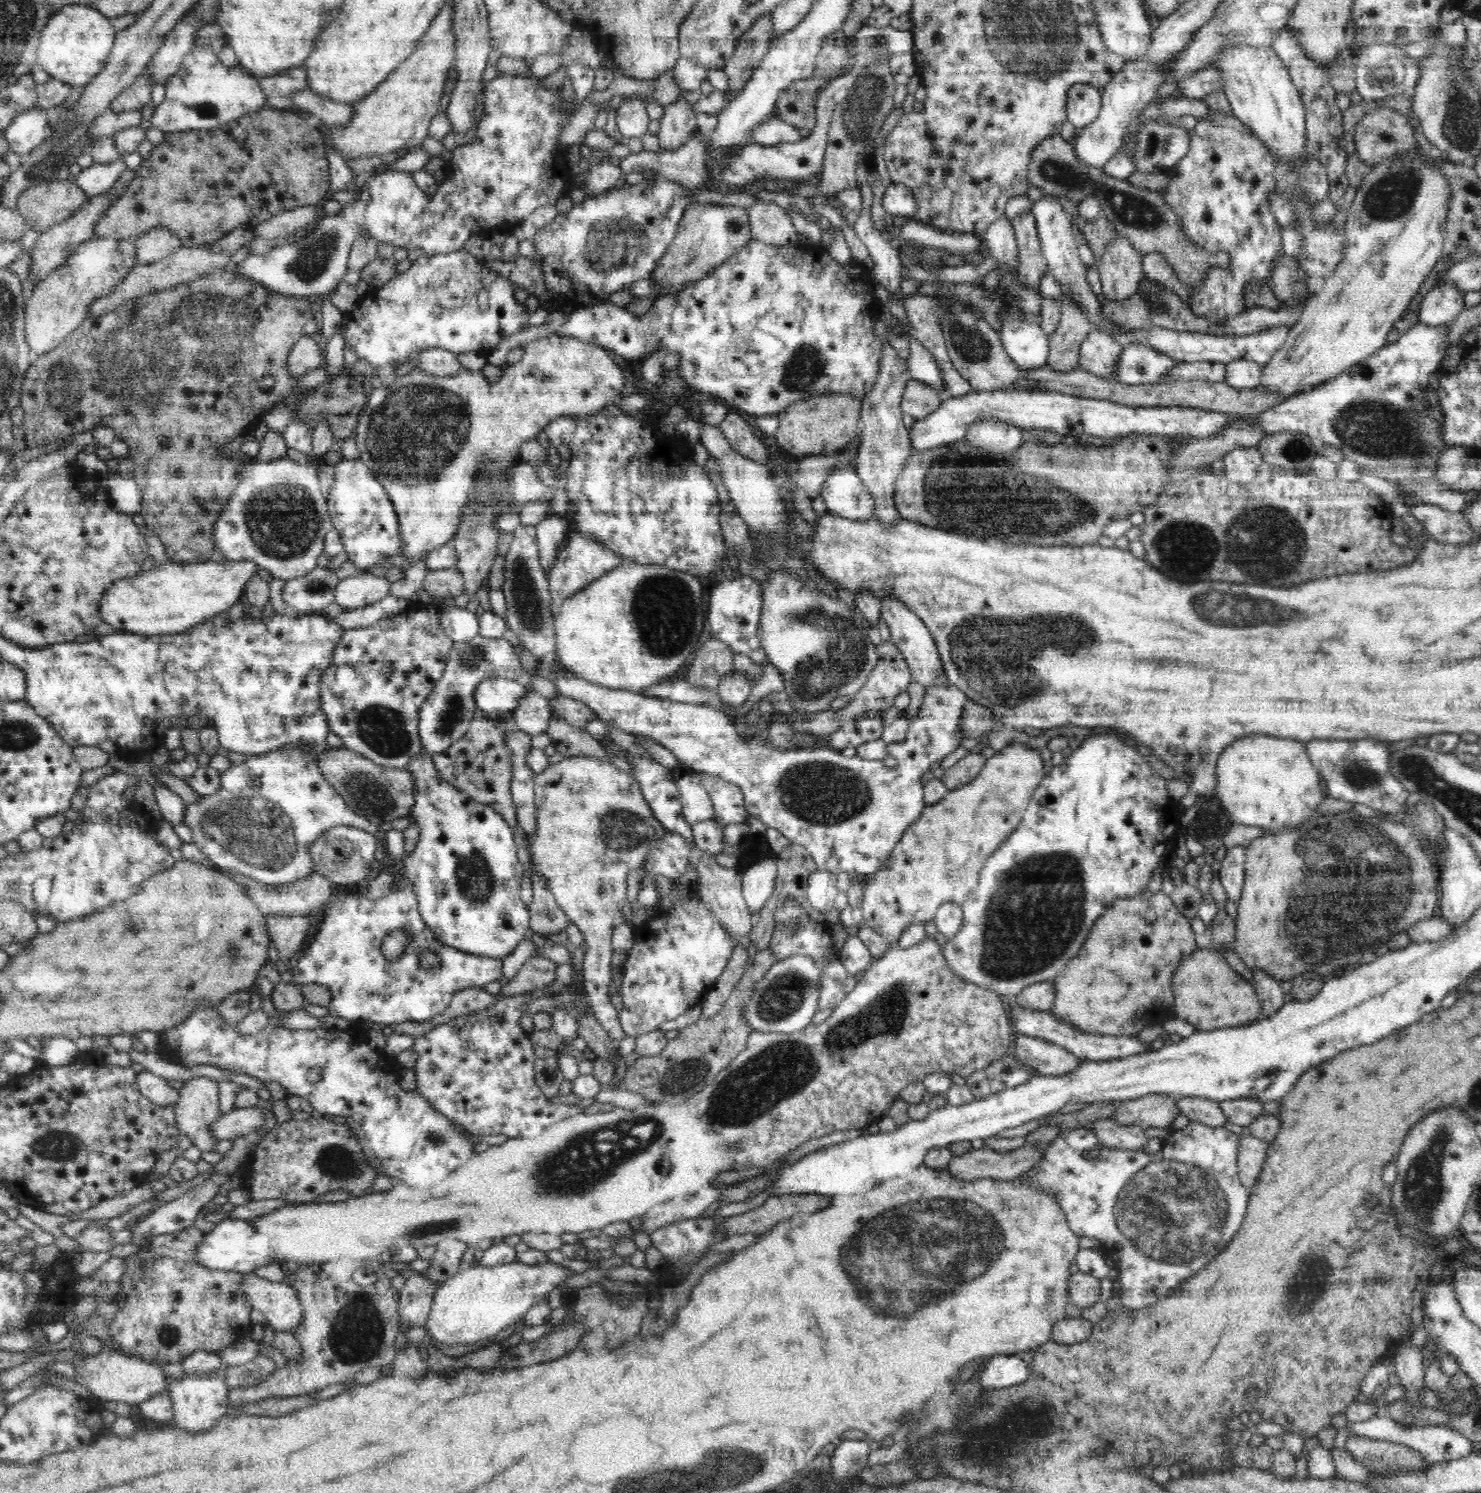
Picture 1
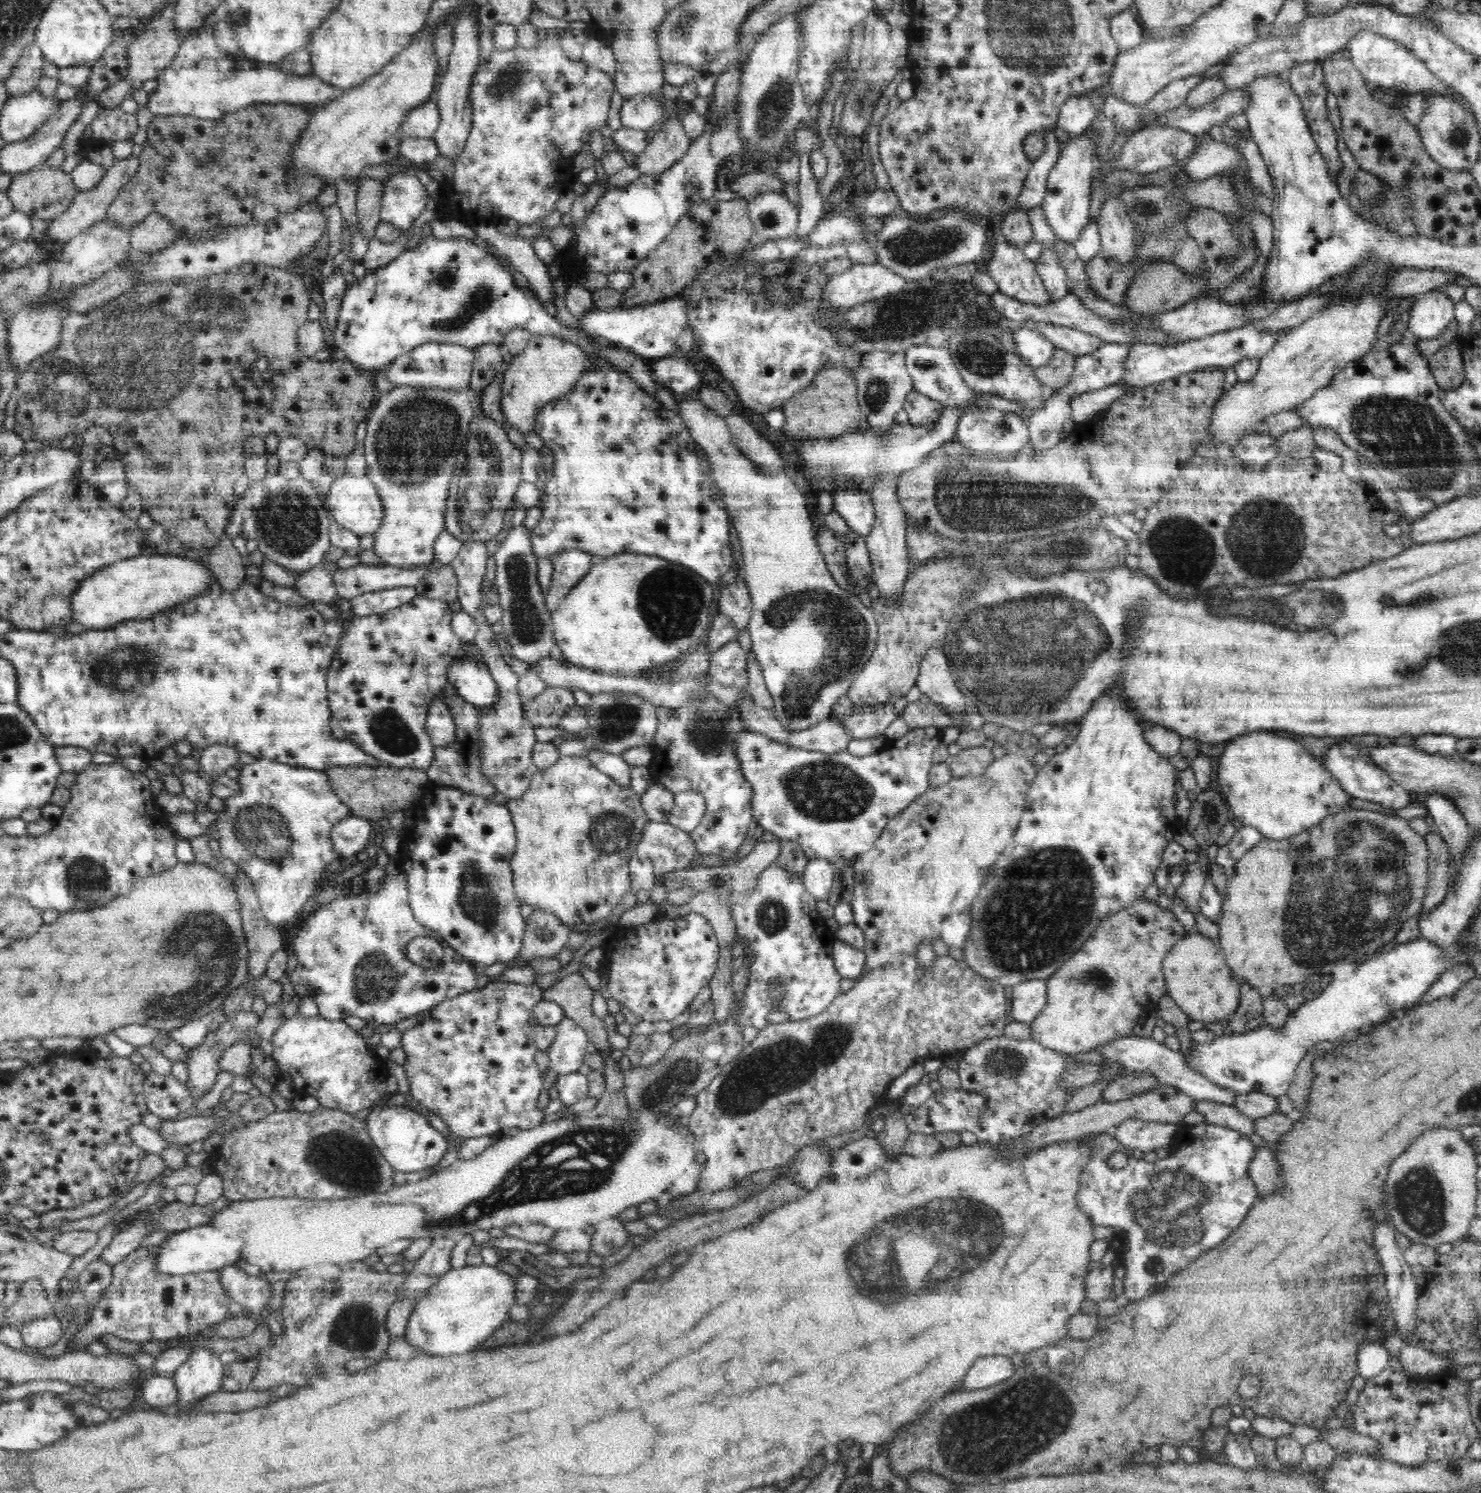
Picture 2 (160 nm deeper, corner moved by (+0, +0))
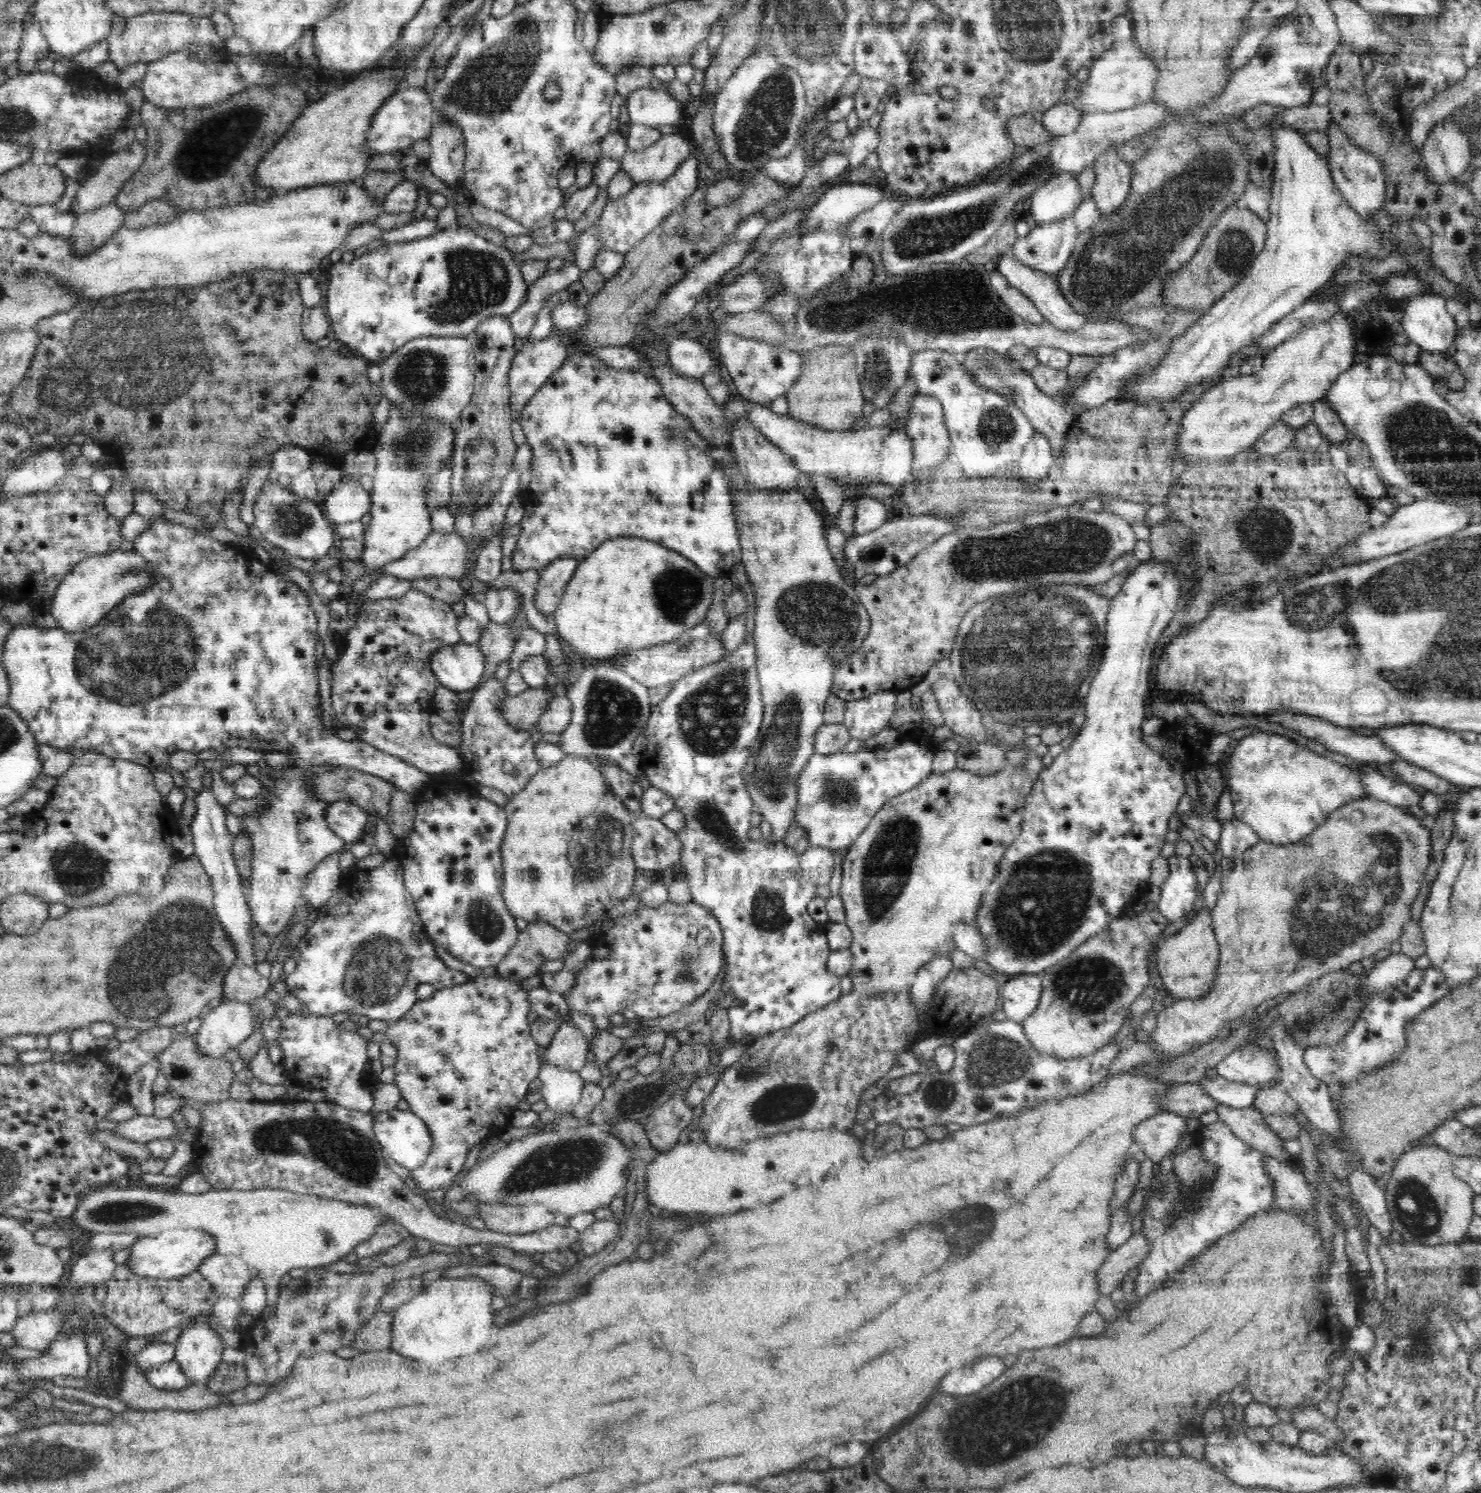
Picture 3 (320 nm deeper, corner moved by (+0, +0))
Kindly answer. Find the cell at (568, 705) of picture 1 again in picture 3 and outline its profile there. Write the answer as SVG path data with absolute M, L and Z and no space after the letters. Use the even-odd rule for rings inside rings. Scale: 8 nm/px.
M544 687L529 688L516 696L508 696L499 706L500 715L516 730L529 730L544 714L554 694Z

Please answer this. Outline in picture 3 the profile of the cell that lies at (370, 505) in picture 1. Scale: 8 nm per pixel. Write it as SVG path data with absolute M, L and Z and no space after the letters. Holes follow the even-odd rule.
M346 478L320 503L326 518L337 525L356 522L372 512L372 495L359 482Z

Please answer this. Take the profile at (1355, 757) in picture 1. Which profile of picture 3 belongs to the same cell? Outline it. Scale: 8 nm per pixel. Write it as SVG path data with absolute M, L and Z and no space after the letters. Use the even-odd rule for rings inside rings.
M1360 764L1360 771L1360 779L1366 789L1365 796L1405 808L1420 804L1420 794L1410 784L1392 779L1383 769Z

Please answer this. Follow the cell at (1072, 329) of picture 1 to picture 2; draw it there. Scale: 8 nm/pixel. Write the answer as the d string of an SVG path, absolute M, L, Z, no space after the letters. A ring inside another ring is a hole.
M1058 348L1046 366L1033 368L1035 377L1043 386L1061 389L1070 382L1075 360L1076 356L1072 353Z

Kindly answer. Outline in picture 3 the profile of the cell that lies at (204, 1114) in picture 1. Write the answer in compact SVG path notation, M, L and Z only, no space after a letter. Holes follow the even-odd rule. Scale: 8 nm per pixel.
M230 1001L214 1003L201 1017L196 1032L199 1050L211 1058L220 1058L244 1042L254 1030L251 1005Z

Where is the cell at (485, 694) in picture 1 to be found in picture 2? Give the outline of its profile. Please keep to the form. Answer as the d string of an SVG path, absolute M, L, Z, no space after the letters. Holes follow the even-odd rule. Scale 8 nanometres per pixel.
M458 657L448 667L447 679L458 696L477 708L489 707L498 700L498 685L481 660Z

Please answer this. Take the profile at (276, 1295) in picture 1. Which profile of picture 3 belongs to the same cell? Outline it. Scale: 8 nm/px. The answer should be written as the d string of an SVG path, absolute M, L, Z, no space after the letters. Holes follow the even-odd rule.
M220 1253L210 1254L197 1271L214 1286L218 1297L238 1299L246 1284L254 1278L249 1265L240 1257Z

